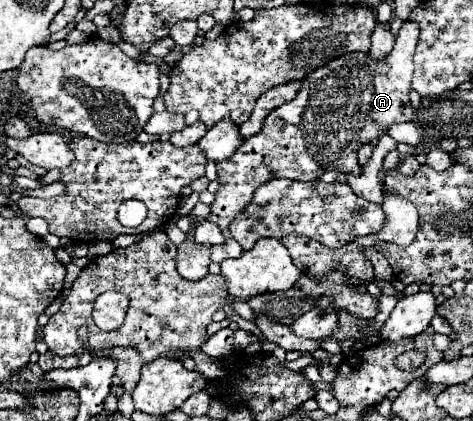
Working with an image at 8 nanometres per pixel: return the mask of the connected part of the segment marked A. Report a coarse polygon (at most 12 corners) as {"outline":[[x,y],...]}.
{"outline":[[418,25],[392,53],[312,71],[260,135],[216,165],[208,221],[228,225],[270,179],[358,173],[356,153],[414,121]]}

